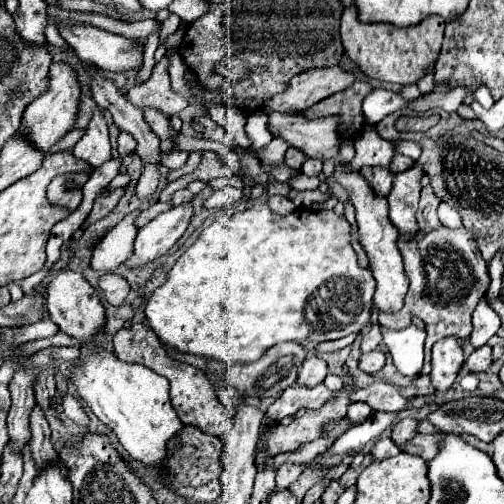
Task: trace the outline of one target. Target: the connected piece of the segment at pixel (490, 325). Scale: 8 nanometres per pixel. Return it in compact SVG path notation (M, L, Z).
M486 296L478 302L478 306L472 314L472 324L474 324L474 330L472 330L470 342L474 348L480 348L482 344L488 342L488 338L492 338L496 334L496 330L500 326L500 318L494 310L490 310Z

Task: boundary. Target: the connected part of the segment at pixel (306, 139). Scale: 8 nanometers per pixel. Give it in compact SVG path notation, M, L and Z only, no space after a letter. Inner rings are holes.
M274 112L268 116L268 126L274 136L284 138L290 146L322 162L340 154L340 136L336 136L338 122L340 118L336 114L316 120Z

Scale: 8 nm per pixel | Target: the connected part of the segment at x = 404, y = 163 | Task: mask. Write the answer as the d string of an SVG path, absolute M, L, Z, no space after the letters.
M396 154L394 156L394 160L392 160L392 164L390 164L390 170L396 174L396 172L402 172L402 170L406 170L406 168L410 168L414 164L414 160L412 158L408 158L408 156L400 156L400 154Z

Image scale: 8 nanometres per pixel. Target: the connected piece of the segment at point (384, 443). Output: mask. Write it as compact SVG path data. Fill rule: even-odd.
M382 436L376 446L372 448L372 456L374 460L384 460L384 458L390 458L390 456L396 456L400 452L400 448L392 442L390 436Z

